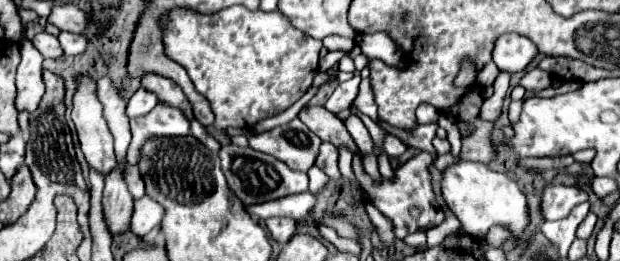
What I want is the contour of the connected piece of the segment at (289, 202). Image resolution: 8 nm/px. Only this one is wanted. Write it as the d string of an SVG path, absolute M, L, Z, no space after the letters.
M302 192L296 196L284 196L284 200L270 200L264 204L254 204L248 208L250 214L266 220L272 216L286 216L292 220L300 220L308 214L308 210L314 208L314 194Z

